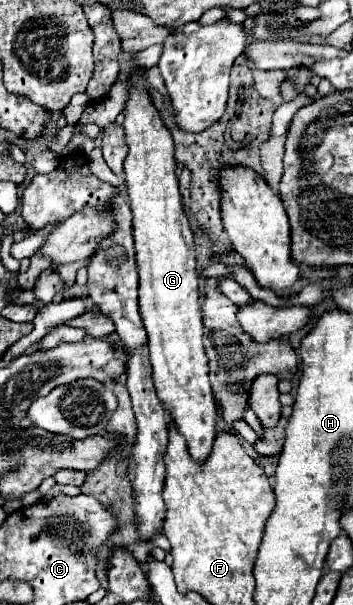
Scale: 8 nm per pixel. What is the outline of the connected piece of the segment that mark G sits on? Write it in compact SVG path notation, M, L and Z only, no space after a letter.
M146 72L136 74L130 100L124 108L124 130L128 142L128 156L124 162L126 172L126 186L130 208L134 214L134 244L136 244L136 264L140 274L140 314L144 328L148 332L148 346L150 346L150 362L154 368L154 386L158 392L160 402L164 404L166 412L170 414L172 422L176 424L178 432L186 438L188 452L194 462L202 462L210 456L212 444L216 440L216 400L210 390L208 380L208 358L202 346L202 310L200 310L200 290L198 290L198 272L196 272L196 254L194 254L194 240L192 230L188 224L188 216L182 208L182 198L178 190L176 178L176 160L174 160L174 142L164 128L158 110L154 108L148 90L146 90Z

